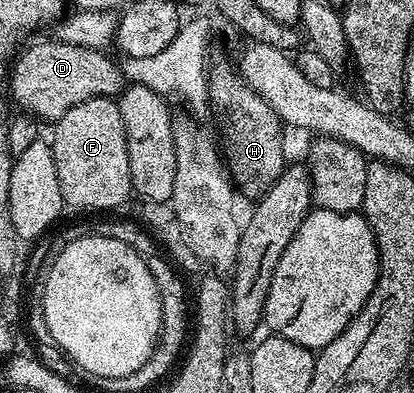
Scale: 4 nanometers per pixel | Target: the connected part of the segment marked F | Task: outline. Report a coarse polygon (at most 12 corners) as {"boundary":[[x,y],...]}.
{"boundary":[[115,98],[69,108],[49,138],[61,196],[114,212],[133,194]]}

